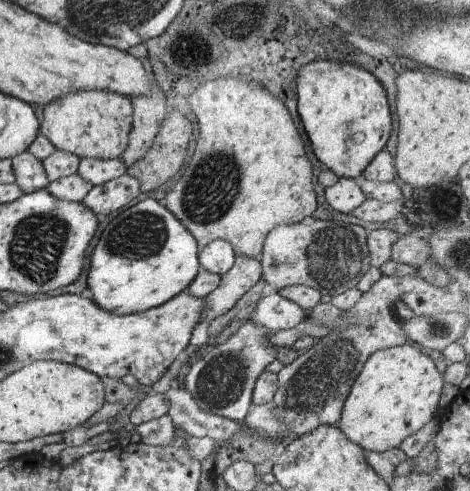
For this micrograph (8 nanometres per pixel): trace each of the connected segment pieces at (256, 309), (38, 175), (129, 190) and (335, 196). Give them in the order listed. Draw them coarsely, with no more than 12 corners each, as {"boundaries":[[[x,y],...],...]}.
{"boundaries":[[[279,293],[261,298],[251,320],[274,333],[309,319]],[[29,150],[13,158],[23,193],[49,182],[41,160]],[[124,174],[93,185],[83,203],[94,214],[112,214],[141,192]],[[356,179],[326,188],[326,202],[352,212],[366,199]]]}

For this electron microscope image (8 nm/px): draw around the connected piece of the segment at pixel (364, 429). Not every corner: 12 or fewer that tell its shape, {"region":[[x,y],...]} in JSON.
{"region":[[407,342],[374,351],[339,418],[366,453],[433,418],[443,374]]}

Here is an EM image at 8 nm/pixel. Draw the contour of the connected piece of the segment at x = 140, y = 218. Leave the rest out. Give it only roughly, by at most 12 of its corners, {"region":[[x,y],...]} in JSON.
{"region":[[152,198],[100,234],[87,286],[119,315],[198,274],[188,229]]}

